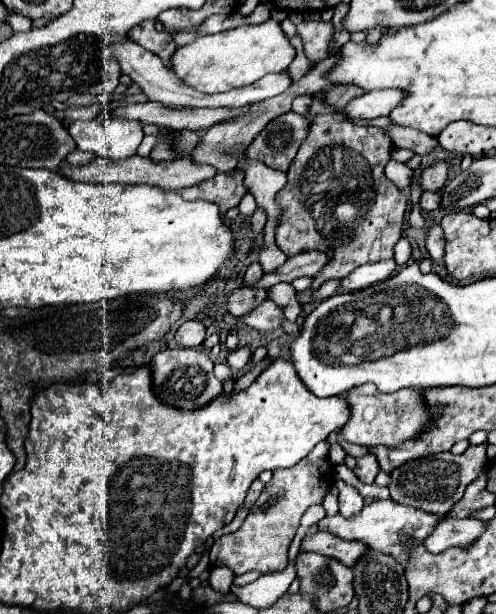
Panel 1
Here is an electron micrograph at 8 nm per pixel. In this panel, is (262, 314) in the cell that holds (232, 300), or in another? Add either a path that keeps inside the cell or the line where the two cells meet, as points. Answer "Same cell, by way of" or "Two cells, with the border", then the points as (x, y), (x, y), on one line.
Two cells, with the border (239, 318), (253, 311), (253, 309), (255, 309), (257, 305), (260, 305), (261, 303), (263, 303), (263, 301), (266, 301), (268, 298)

